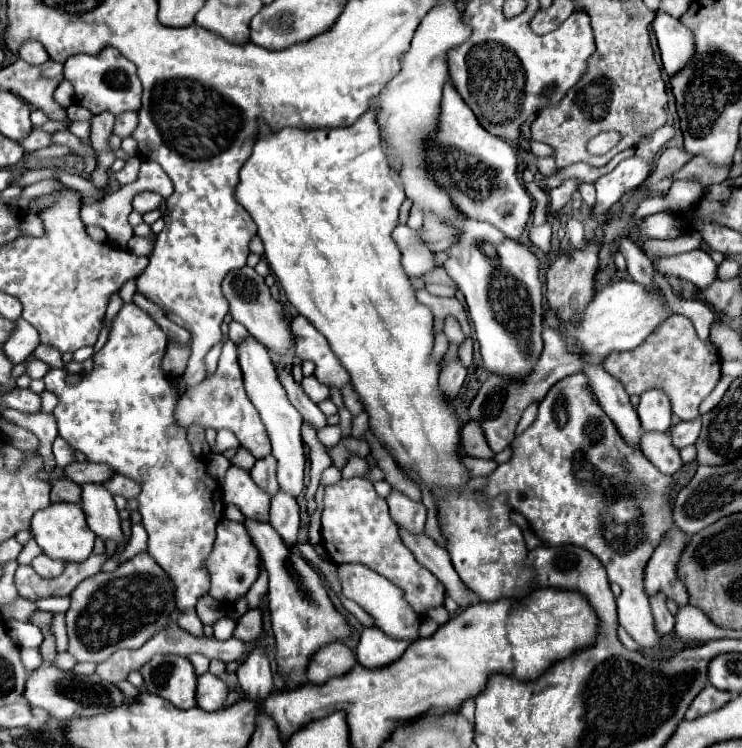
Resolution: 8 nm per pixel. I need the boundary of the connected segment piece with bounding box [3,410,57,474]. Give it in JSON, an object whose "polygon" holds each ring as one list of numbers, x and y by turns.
{"polygon":[[7,410,3,416,5,416,5,420,31,430,39,438,37,454,41,458,45,458,43,470,47,474,51,474,55,470,55,460,53,460,53,454,51,454,51,444,57,438,55,418,51,414,39,414,39,412,37,414,23,414,23,412,15,412,15,410]]}

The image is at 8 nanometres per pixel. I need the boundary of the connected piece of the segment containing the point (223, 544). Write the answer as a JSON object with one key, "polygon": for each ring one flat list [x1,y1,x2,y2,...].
{"polygon":[[223,518,217,524,217,538,215,538,215,544,213,544,209,558,205,558,205,566,207,566,209,578,211,578,209,596,213,600,217,600,219,604,235,604,237,600,241,600,249,592,253,582,259,578,261,558,257,554,255,544,247,536,247,530,239,522]]}

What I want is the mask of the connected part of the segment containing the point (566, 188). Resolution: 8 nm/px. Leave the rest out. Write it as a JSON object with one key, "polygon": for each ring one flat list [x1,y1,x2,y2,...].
{"polygon":[[569,178,569,180,565,180,561,186,557,186,557,188,553,188,551,190,551,204,549,204,549,212,557,212,557,210,561,210,573,196,575,196,575,192,579,190,579,186,581,186,581,180,573,180,573,178]]}

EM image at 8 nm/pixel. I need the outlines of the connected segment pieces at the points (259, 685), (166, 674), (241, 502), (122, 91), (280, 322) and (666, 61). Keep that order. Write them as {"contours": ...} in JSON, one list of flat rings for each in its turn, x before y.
{"contours":[[[255,646,237,670,239,684,247,698,261,702,273,692,273,674,265,646]],[[175,654,155,656,147,666,141,668,141,674,145,678,147,692,169,700,181,710,195,706,197,676,187,658]],[[231,466,223,480,223,502,239,506,245,518,261,522,269,520,269,496,251,480,251,474,243,468]],[[103,48,99,54,77,54,65,62,65,80,75,88,75,104,101,114,109,110,111,114,121,114,127,110,137,112,141,108,141,82,137,78,135,64,129,62,117,48]],[[245,266,239,270,231,270,223,280,223,294,229,300,233,320,241,322,263,346,267,346,273,352,281,352,281,354,289,350,289,346,293,344,293,334,289,330,283,304,271,298,271,292,265,280,253,268]],[[657,12,653,20,653,32,657,36,657,44,661,50,663,68,669,76,679,72,695,54,695,38,687,26,683,26,677,18]]]}

